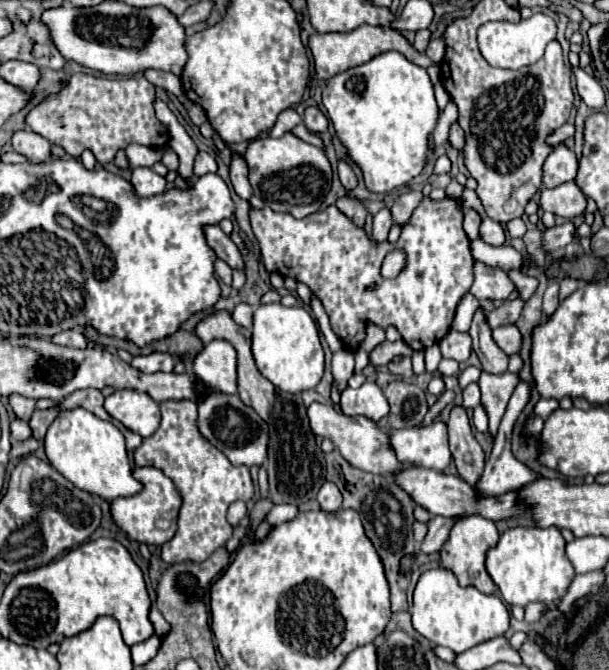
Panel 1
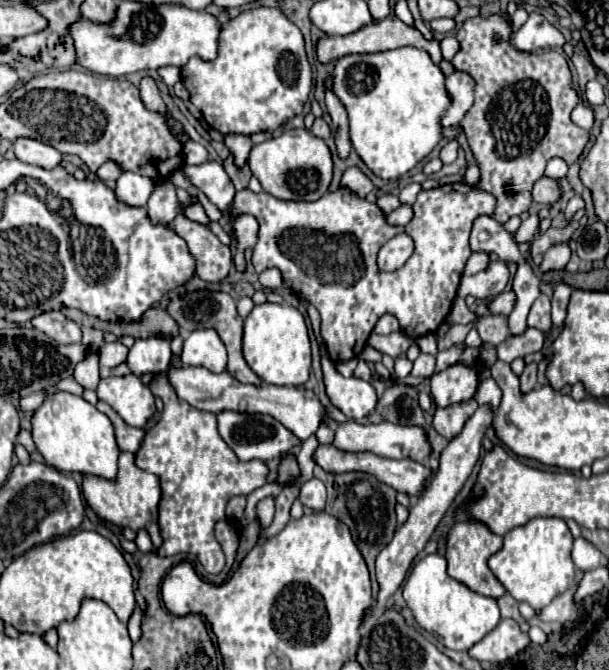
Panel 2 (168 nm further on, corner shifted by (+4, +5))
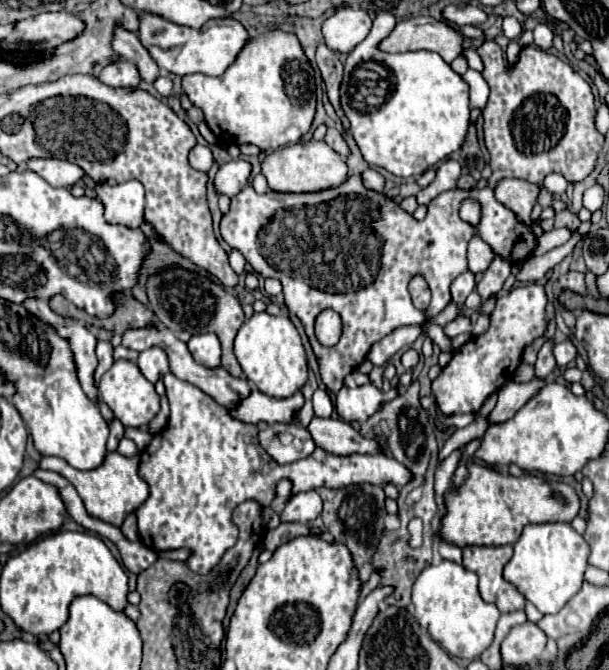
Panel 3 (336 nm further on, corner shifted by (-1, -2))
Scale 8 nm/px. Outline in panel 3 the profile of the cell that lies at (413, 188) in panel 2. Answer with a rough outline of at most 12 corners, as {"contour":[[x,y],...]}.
{"contour":[[449,159],[441,163],[433,183],[417,193],[419,205],[455,189],[461,167]]}

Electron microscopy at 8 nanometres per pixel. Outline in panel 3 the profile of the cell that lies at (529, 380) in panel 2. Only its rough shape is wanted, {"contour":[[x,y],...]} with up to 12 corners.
{"contour":[[553,339],[539,349],[535,377],[545,379],[557,367]]}

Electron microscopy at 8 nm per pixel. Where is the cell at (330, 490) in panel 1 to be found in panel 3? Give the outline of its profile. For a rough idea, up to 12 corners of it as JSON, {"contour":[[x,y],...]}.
{"contour":[[317,491],[297,493],[279,517],[283,523],[309,523],[321,513]]}

